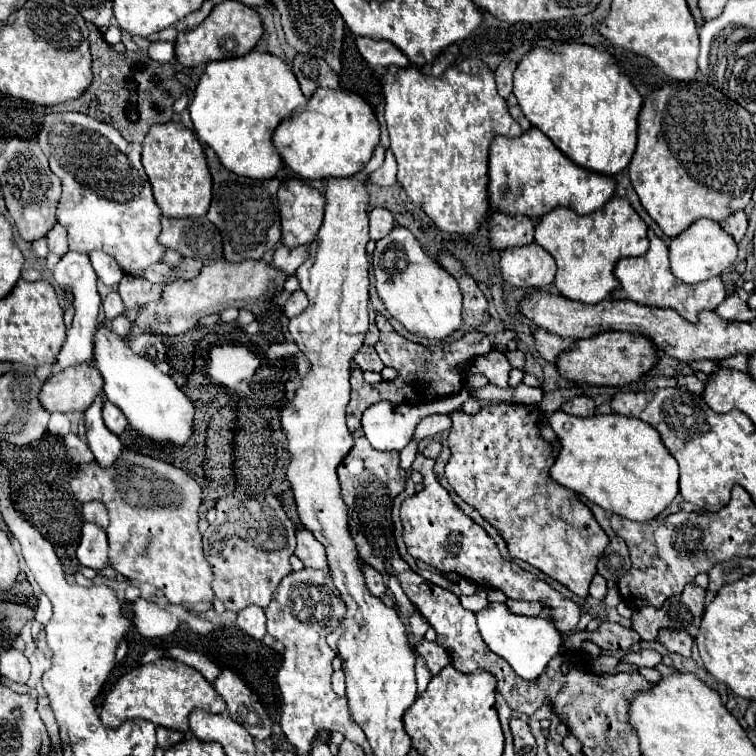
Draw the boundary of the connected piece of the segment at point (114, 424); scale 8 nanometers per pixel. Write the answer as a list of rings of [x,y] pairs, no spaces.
[[[107,400],[103,404],[103,422],[113,434],[121,434],[125,430],[125,426],[127,426],[127,418],[123,416],[123,412],[119,408],[115,408],[115,404],[111,404]]]

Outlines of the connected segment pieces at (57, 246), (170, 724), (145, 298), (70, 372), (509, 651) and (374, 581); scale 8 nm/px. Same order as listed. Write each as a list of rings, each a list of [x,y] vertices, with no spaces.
[[[55,224],[55,228],[47,234],[47,244],[49,244],[49,250],[57,256],[65,256],[67,254],[67,232]]]
[[[159,658],[151,664],[133,668],[131,672],[127,672],[125,676],[117,680],[117,684],[110,689],[103,702],[101,722],[107,728],[117,728],[125,720],[143,718],[143,720],[151,720],[155,726],[163,726],[163,728],[187,734],[189,714],[195,708],[223,714],[225,702],[219,698],[213,686],[205,680],[205,676],[199,674],[195,668],[183,662],[177,662],[173,658]]]
[[[125,276],[119,286],[117,286],[121,298],[123,298],[123,304],[127,310],[131,308],[137,308],[141,304],[147,304],[147,302],[155,302],[159,296],[161,296],[161,284],[151,284],[147,282],[145,278],[131,278],[131,276]]]
[[[71,366],[49,378],[39,394],[49,412],[85,412],[93,398],[103,394],[103,376],[91,366]]]
[[[491,604],[477,612],[477,626],[485,644],[501,658],[505,658],[517,676],[525,680],[535,680],[547,666],[547,662],[561,652],[563,636],[555,630],[549,618],[527,618],[521,614],[511,614],[507,604]]]
[[[361,564],[361,570],[363,570],[363,576],[365,576],[365,586],[367,586],[367,590],[369,590],[371,594],[381,596],[381,594],[385,592],[383,576],[381,576],[375,568],[371,568],[371,566],[367,566],[367,564]]]

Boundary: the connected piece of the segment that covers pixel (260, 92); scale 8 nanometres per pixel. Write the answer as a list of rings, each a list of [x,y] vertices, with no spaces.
[[[255,48],[241,58],[205,64],[189,112],[199,140],[215,150],[227,170],[263,180],[273,178],[283,168],[279,154],[271,146],[273,130],[305,102],[307,98],[301,94],[299,82],[285,60]]]

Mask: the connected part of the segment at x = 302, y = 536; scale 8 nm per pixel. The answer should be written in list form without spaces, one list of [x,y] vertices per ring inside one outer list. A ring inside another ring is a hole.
[[[307,528],[297,530],[295,556],[307,568],[327,568],[327,554],[323,550],[323,544],[317,538],[313,538],[313,534]]]

